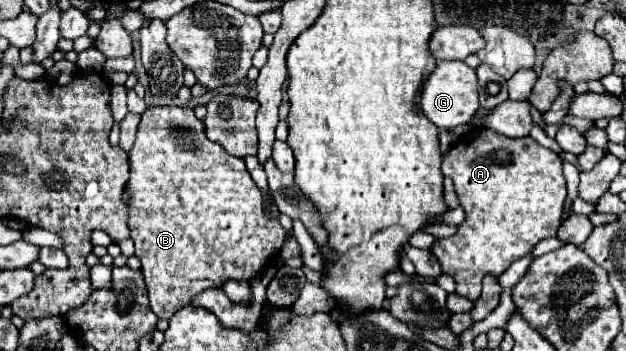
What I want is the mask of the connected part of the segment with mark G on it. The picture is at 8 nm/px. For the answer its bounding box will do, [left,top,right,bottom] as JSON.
[421,62,479,130]

